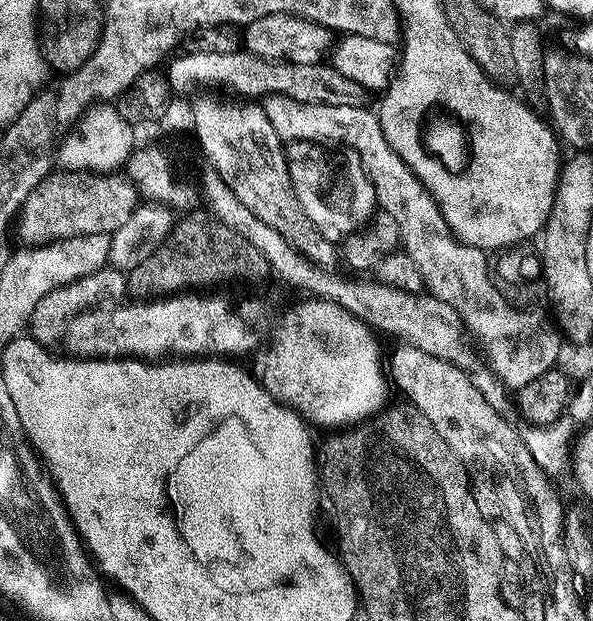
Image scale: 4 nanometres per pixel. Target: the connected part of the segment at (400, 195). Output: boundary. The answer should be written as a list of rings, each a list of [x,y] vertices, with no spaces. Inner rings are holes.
[[[275,98],[270,101],[271,105],[266,105],[265,111],[267,117],[269,118],[269,122],[273,122],[273,130],[277,130],[277,134],[279,137],[285,142],[306,142],[309,144],[317,144],[320,146],[342,146],[344,149],[350,150],[354,155],[359,158],[359,165],[363,167],[363,171],[366,172],[367,176],[371,180],[371,185],[375,187],[375,202],[376,205],[380,209],[383,208],[387,211],[387,216],[389,218],[388,221],[392,225],[395,225],[399,228],[399,240],[401,241],[402,251],[406,253],[409,258],[413,258],[413,266],[417,266],[417,270],[421,274],[421,278],[423,279],[423,283],[425,285],[426,291],[430,293],[432,296],[436,296],[441,302],[449,302],[449,306],[453,306],[453,310],[457,310],[457,314],[463,320],[463,324],[467,327],[468,333],[476,341],[477,339],[483,343],[483,352],[482,355],[485,357],[487,355],[487,360],[491,363],[491,368],[495,371],[495,380],[498,381],[500,385],[504,389],[507,390],[518,390],[523,388],[529,382],[533,382],[533,378],[541,378],[541,374],[545,370],[549,370],[550,368],[556,367],[560,363],[559,361],[559,342],[561,343],[561,333],[558,327],[554,323],[549,326],[545,326],[543,322],[531,322],[533,318],[529,318],[529,310],[526,308],[514,308],[509,301],[500,294],[497,290],[497,286],[491,281],[491,273],[493,271],[492,265],[489,263],[489,256],[486,251],[482,248],[474,248],[473,246],[469,246],[468,244],[462,244],[462,242],[455,237],[453,233],[451,233],[451,228],[445,222],[445,218],[441,214],[441,210],[437,206],[437,202],[431,197],[429,194],[429,190],[425,190],[425,186],[421,183],[421,181],[416,178],[413,174],[413,170],[409,170],[409,166],[405,166],[405,162],[396,154],[393,150],[393,146],[389,146],[389,142],[385,138],[385,134],[381,130],[381,122],[379,121],[378,115],[374,111],[371,112],[367,108],[362,108],[362,106],[356,106],[350,108],[349,106],[325,106],[324,104],[302,104],[301,102],[297,102],[296,100],[288,100],[286,98]],[[539,338],[539,356],[537,356],[537,352],[533,352],[535,348],[533,348],[533,342]]]

